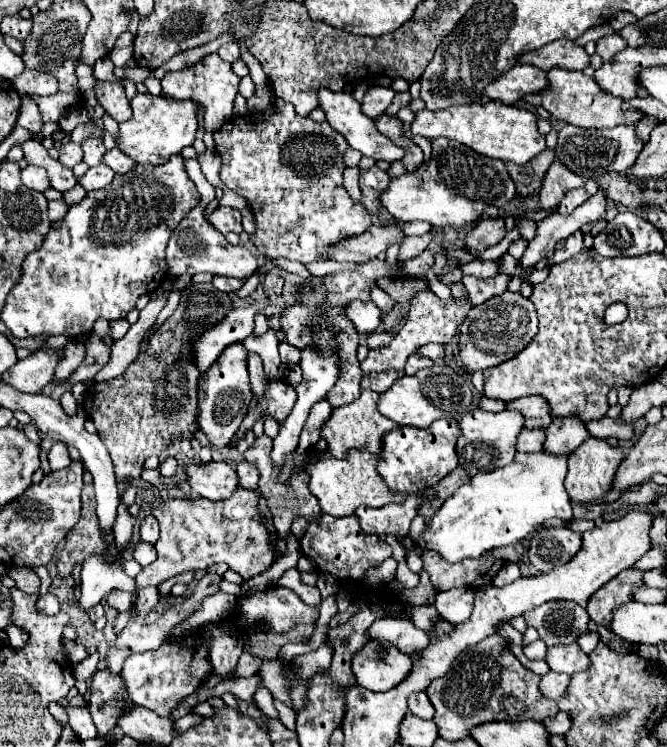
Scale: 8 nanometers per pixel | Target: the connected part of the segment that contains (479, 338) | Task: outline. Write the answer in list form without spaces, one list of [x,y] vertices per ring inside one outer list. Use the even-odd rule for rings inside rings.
[[[505,292],[503,296],[495,296],[495,300],[487,300],[487,304],[479,304],[469,312],[457,340],[459,356],[465,368],[487,370],[517,356],[523,348],[531,344],[535,334],[537,312],[533,302],[519,292]]]

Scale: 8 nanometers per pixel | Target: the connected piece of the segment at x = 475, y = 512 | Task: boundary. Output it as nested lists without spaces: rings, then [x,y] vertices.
[[[545,450],[525,452],[517,454],[515,460],[503,468],[475,474],[469,484],[463,484],[445,500],[417,540],[417,546],[421,550],[437,550],[447,562],[459,562],[477,558],[491,548],[519,542],[549,518],[569,522],[573,512],[563,486],[569,456],[571,454],[551,454]]]

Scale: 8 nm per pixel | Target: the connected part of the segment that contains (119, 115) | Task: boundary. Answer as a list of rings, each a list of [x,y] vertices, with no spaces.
[[[97,82],[95,84],[95,94],[97,94],[97,100],[103,106],[103,110],[109,112],[115,122],[125,122],[125,120],[131,118],[131,106],[125,98],[125,92],[123,92],[121,84]]]

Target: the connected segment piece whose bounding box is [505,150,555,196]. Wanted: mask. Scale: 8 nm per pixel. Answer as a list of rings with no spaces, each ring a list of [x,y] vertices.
[[[543,150],[539,156],[535,156],[531,162],[527,162],[523,166],[507,162],[505,166],[507,166],[509,176],[515,180],[517,194],[521,194],[521,196],[535,194],[541,188],[543,176],[547,174],[547,170],[553,164],[553,160],[555,160],[553,150]]]

